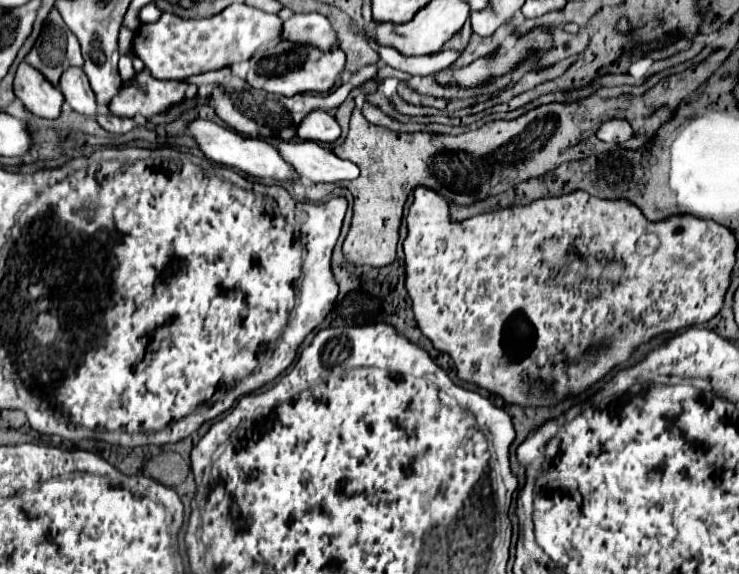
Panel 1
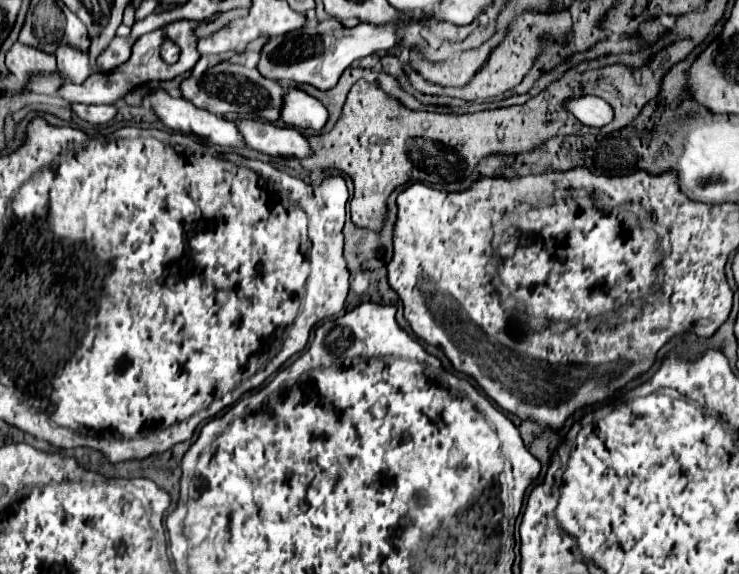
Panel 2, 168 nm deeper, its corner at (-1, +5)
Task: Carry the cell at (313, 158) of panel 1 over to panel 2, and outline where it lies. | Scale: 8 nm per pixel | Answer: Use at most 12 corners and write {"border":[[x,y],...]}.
{"border":[[234,120],[244,144],[270,156],[310,156],[296,128]]}

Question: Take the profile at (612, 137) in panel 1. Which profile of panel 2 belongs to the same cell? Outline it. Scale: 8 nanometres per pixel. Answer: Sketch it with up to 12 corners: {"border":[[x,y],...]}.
{"border":[[598,96],[566,104],[582,124],[604,126],[614,116]]}

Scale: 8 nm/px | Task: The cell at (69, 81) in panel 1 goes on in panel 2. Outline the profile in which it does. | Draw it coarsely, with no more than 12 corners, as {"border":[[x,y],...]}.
{"border":[[62,44],[56,50],[58,72],[80,84],[90,72],[86,52]]}

